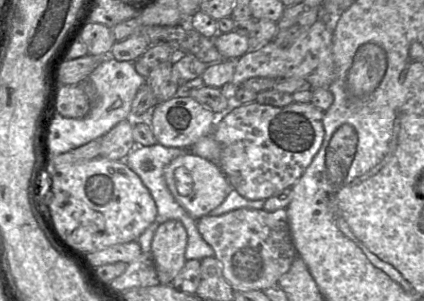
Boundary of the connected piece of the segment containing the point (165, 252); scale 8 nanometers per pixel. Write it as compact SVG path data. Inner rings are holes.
M169 220L157 228L151 255L161 285L171 285L184 267L187 241L186 229L179 221Z

